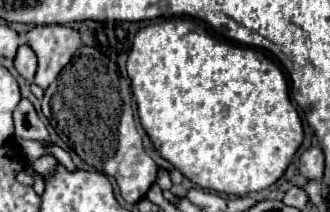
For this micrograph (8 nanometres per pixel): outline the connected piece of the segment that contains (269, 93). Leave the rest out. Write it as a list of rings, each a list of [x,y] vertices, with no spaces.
[[[186,16],[166,18],[166,20],[158,20],[154,24],[144,26],[142,30],[138,30],[138,34],[136,34],[134,42],[132,42],[132,50],[128,54],[126,70],[128,70],[128,76],[130,76],[134,100],[138,104],[140,124],[146,130],[146,134],[150,136],[154,148],[160,152],[160,156],[164,160],[168,160],[176,170],[180,170],[188,180],[192,180],[200,188],[214,190],[214,192],[224,192],[224,194],[234,194],[234,196],[246,196],[250,192],[264,190],[264,188],[272,186],[286,172],[292,156],[296,154],[298,146],[300,146],[300,142],[304,138],[302,120],[300,120],[296,108],[290,102],[288,84],[286,84],[286,78],[284,78],[280,66],[276,62],[272,62],[264,52],[260,52],[256,48],[240,46],[240,44],[232,44],[232,42],[224,42],[224,40],[214,38],[198,22],[194,22],[192,18],[186,18]]]

